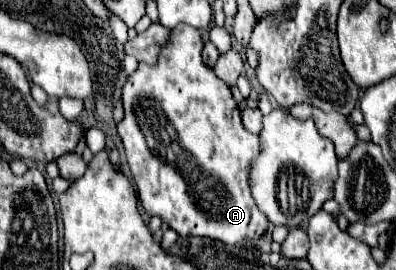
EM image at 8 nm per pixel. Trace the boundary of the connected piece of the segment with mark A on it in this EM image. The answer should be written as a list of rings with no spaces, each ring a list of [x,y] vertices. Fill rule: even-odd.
[[[177,25],[155,67],[139,63],[139,69],[127,79],[123,87],[125,117],[117,131],[125,145],[139,201],[149,217],[159,215],[179,233],[179,237],[199,235],[237,245],[245,239],[259,239],[269,229],[269,221],[255,205],[247,183],[247,165],[259,153],[259,137],[241,125],[239,107],[229,85],[203,61],[201,49],[203,41],[199,31],[187,25]]]

